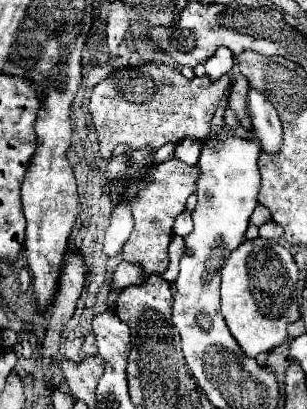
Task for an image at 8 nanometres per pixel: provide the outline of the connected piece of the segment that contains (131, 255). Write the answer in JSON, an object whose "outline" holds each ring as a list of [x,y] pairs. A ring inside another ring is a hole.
{"outline":[[[177,158],[155,166],[151,184],[133,200],[135,228],[123,246],[123,252],[121,252],[123,260],[139,262],[147,274],[155,274],[155,272],[163,274],[167,270],[167,264],[169,264],[167,246],[173,236],[173,220],[177,214],[185,210],[185,202],[189,194],[195,192],[197,176],[199,176],[197,166],[187,166]]]}

